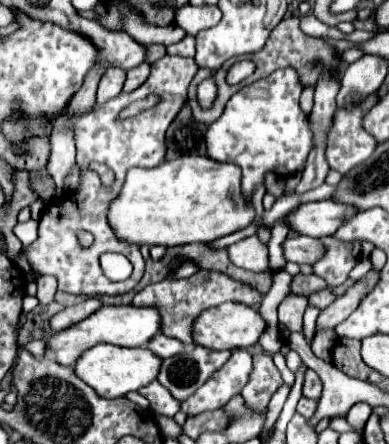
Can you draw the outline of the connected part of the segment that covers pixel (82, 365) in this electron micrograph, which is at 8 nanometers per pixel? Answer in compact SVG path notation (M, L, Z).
M99 343L91 349L87 349L87 353L83 353L83 357L79 357L79 361L75 361L73 365L77 377L81 377L89 387L95 389L95 393L99 397L107 397L107 399L117 399L117 397L125 397L131 391L137 391L145 385L149 385L151 381L155 381L159 369L161 369L161 359L147 351L147 349L125 349L125 347L117 347L117 345L107 345L107 343Z

